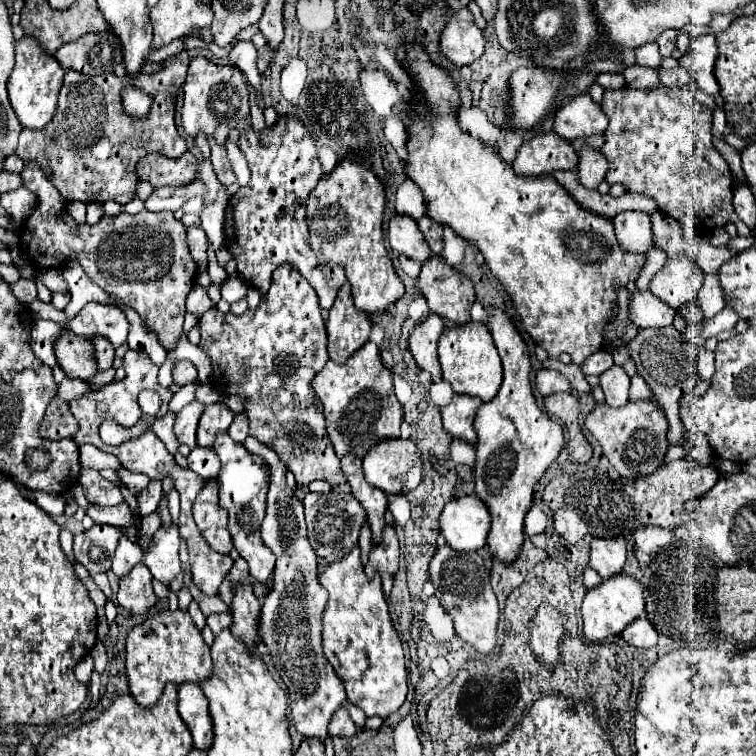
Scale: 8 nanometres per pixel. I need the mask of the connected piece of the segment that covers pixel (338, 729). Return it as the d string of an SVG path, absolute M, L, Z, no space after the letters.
M339 707L339 711L335 711L335 715L331 717L329 723L329 735L337 735L337 737L353 737L357 733L355 723L351 721L349 713L345 707Z

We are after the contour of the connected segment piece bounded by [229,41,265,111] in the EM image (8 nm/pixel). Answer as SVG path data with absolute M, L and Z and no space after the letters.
M237 41L235 47L229 53L229 63L233 63L235 67L239 67L241 71L245 71L249 85L255 89L255 101L259 105L259 109L265 109L265 101L261 95L261 75L257 73L255 67L255 59L257 59L257 49L251 41Z

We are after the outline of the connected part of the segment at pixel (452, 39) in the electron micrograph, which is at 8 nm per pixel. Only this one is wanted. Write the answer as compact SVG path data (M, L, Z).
M469 9L457 11L441 33L441 53L457 67L477 61L485 51L483 31L475 25Z

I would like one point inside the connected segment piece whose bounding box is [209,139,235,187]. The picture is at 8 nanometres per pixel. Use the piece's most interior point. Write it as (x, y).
(221, 166)

